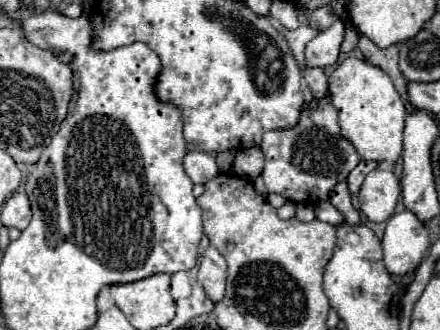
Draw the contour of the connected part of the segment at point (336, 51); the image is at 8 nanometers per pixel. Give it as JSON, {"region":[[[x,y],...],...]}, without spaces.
{"region":[[[338,18],[328,30],[320,32],[312,42],[306,46],[306,64],[308,66],[332,66],[340,58],[340,46],[344,42],[344,24]]]}

